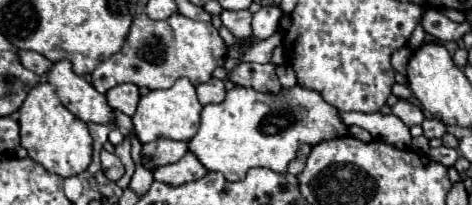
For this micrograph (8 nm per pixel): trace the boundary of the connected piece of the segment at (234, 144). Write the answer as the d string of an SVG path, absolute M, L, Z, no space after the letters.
M236 86L226 92L222 104L204 106L200 128L188 142L188 150L208 172L220 172L228 182L236 182L256 166L282 174L302 144L320 144L346 134L348 128L338 118L338 110L314 90L294 86L274 96Z

